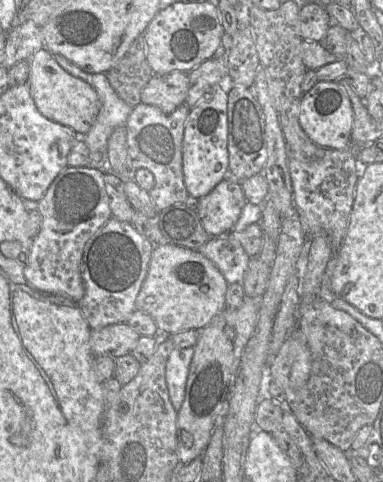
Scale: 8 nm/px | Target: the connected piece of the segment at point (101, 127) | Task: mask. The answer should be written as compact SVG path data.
M55 54L53 57L67 73L88 83L98 94L101 108L93 126L85 134L84 140L89 149L89 165L87 167L108 169L108 139L116 128L126 126L127 119L133 108L117 95L104 73L85 72L62 55Z

